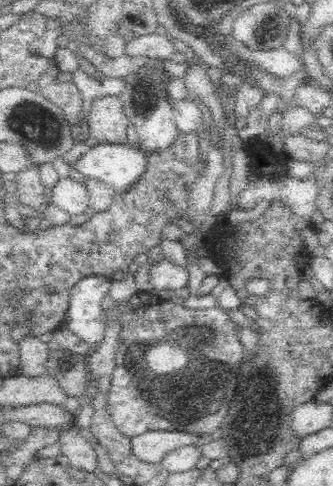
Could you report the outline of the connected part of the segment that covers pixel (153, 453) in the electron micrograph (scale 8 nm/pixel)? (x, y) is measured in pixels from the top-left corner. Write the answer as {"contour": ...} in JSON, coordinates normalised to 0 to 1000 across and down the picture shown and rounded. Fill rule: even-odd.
{"contour":[[[444,887],[393,901],[396,932],[450,953],[480,953],[511,930],[547,918],[577,916],[595,893],[523,887]]]}

